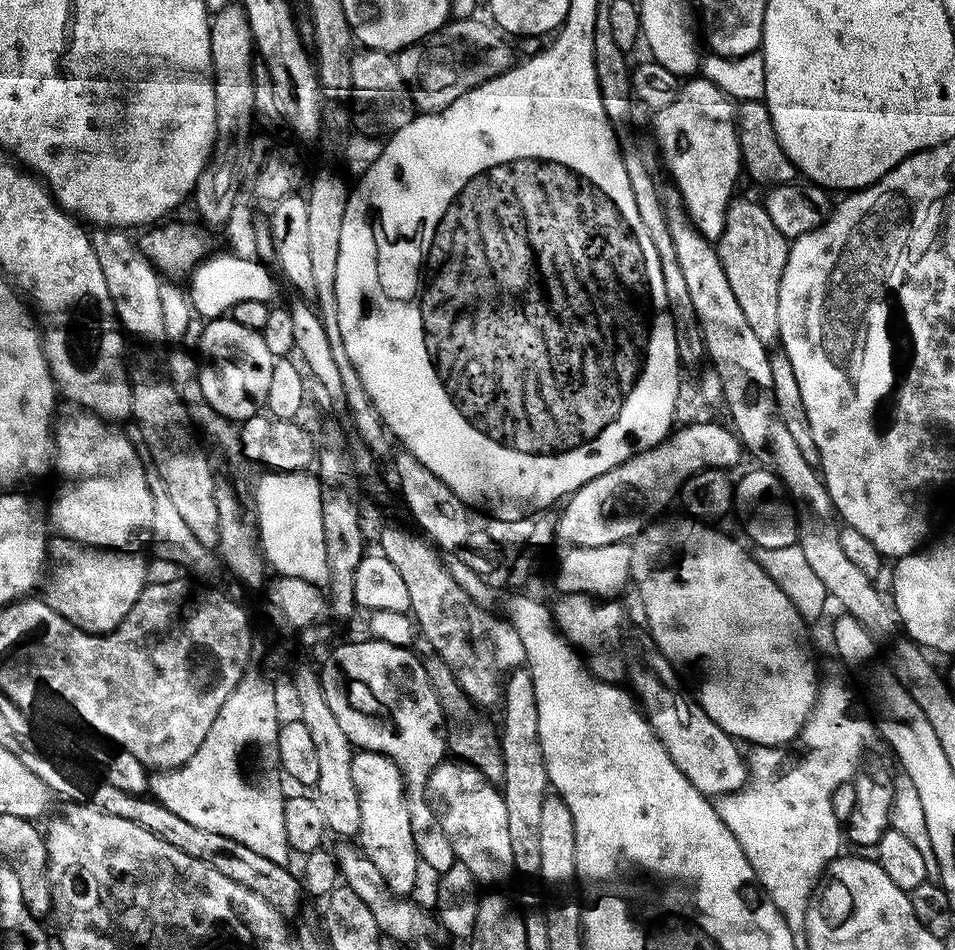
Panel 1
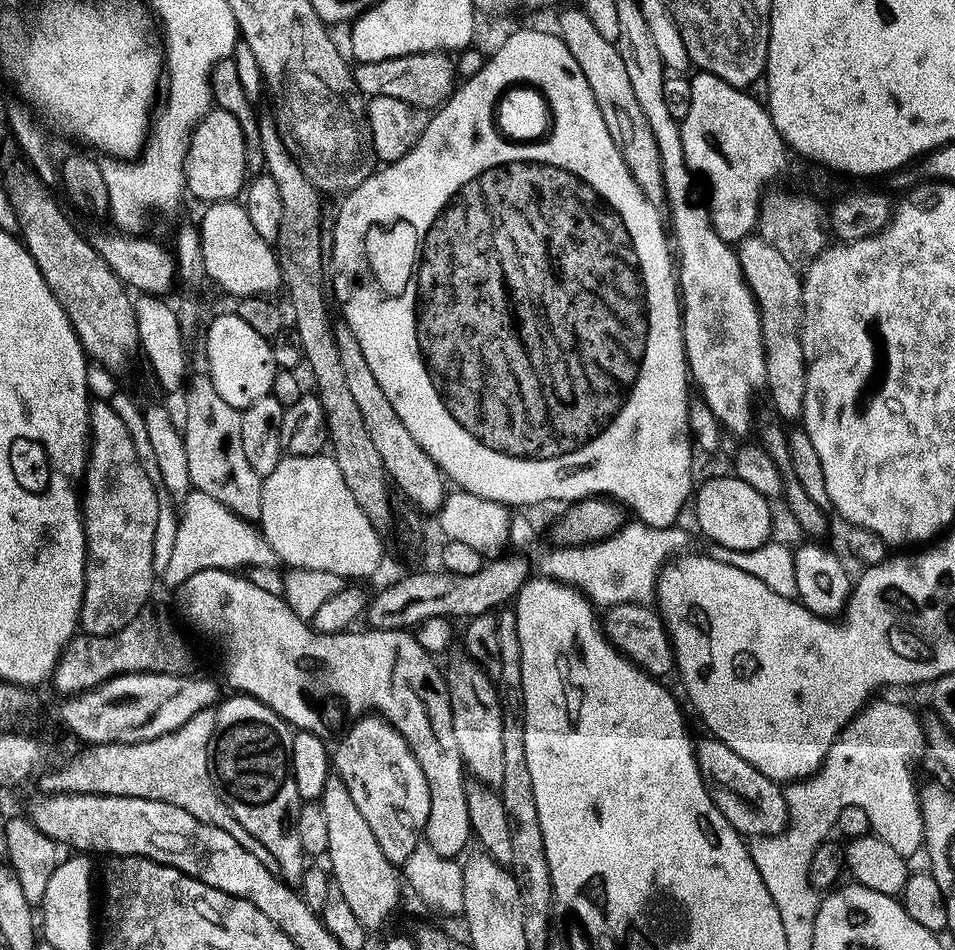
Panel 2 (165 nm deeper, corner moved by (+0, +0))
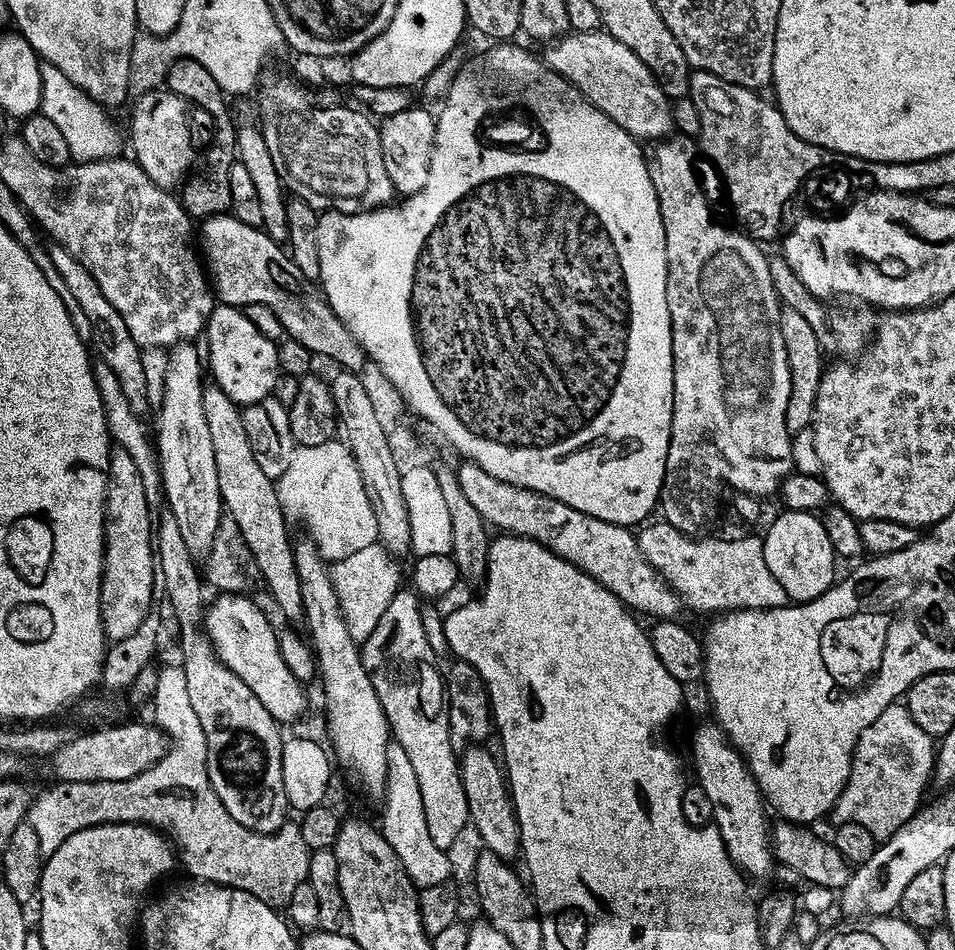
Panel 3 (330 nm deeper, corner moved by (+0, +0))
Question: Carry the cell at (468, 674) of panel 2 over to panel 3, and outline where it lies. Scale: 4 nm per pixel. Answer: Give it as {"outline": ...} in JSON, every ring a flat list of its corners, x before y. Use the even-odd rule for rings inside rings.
{"outline":[[473,746,459,753,460,777,466,790,468,819,481,835,483,847,498,858,509,862,520,852,520,827,516,821,516,809,512,807,512,794,506,783,506,773,501,761,487,752,487,747]]}

